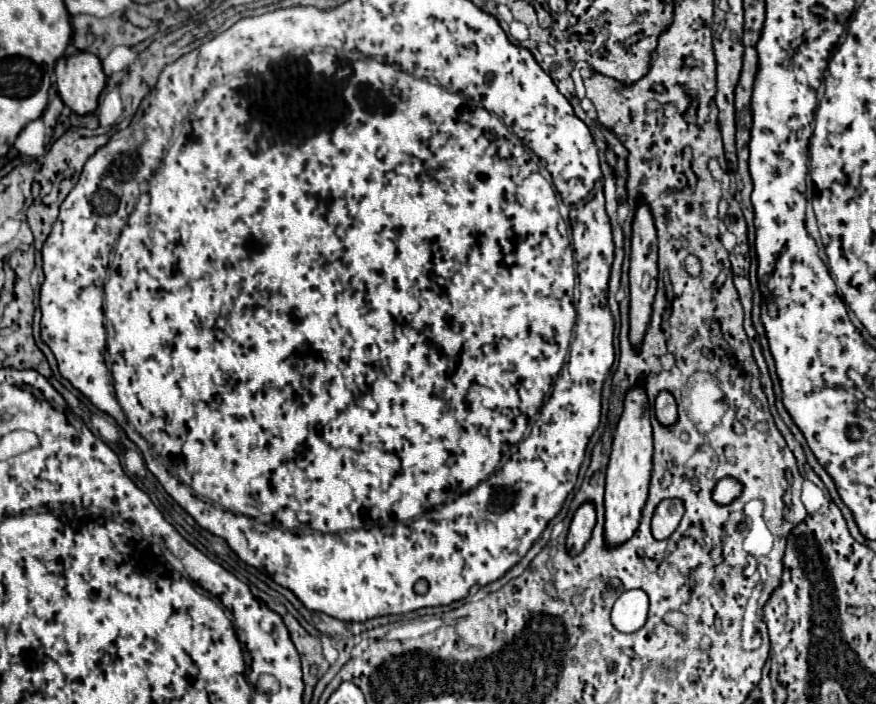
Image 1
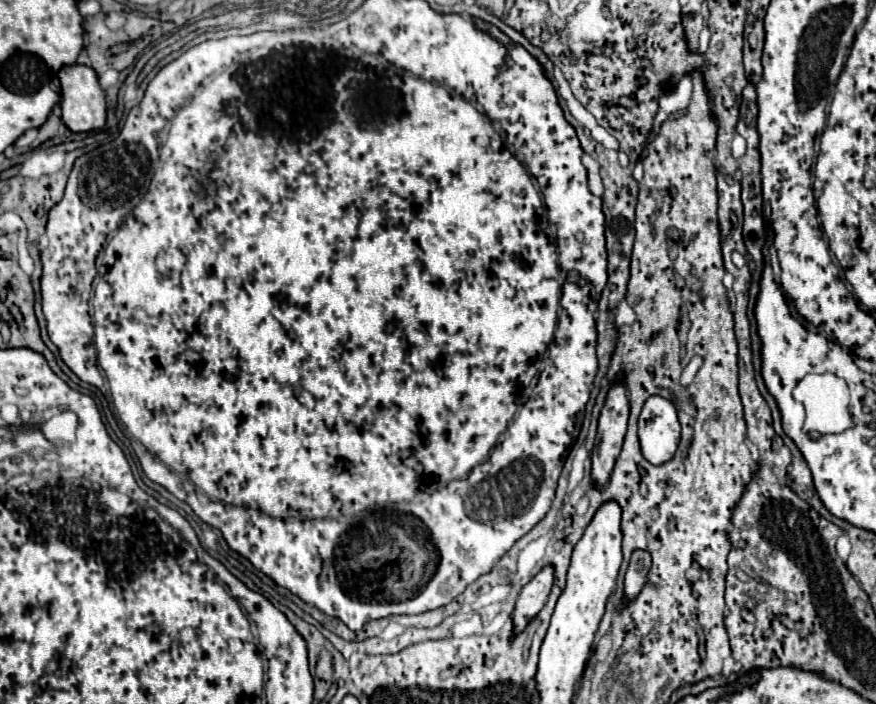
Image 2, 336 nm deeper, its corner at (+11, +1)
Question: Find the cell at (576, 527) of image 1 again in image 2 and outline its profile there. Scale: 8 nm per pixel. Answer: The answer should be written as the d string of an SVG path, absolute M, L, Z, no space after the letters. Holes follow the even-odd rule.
M545 566L529 584L523 586L513 612L513 622L517 632L521 632L529 624L529 620L537 616L537 612L543 608L543 604L547 602L551 584L553 584L553 570L551 566Z

